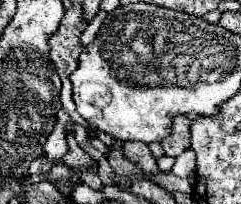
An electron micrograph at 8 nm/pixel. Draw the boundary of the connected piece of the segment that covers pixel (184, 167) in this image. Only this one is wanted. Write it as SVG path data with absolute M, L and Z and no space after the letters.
M190 148L176 158L172 174L180 176L180 178L190 178L190 176L194 176L194 172L196 172L196 154Z

